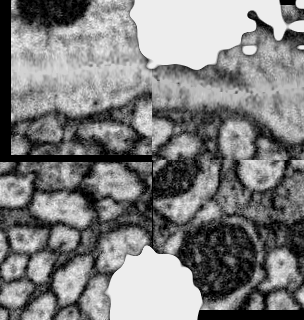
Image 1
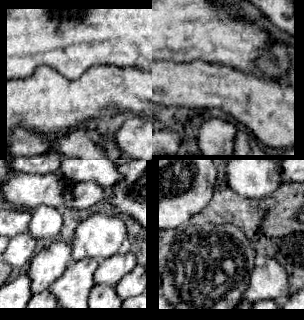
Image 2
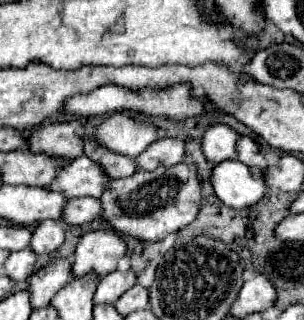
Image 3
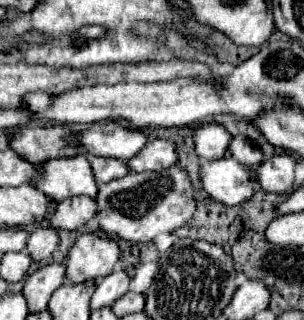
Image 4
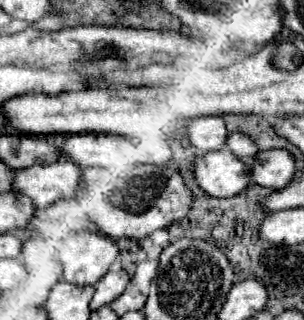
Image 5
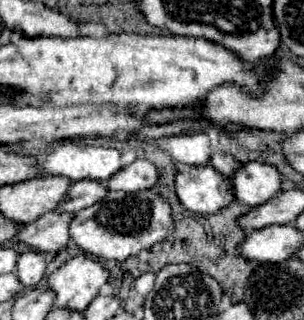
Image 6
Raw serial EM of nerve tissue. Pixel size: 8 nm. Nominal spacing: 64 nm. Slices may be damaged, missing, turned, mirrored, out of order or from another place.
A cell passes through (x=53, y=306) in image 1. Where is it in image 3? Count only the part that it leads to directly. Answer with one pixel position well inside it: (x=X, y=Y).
(x=11, y=318)

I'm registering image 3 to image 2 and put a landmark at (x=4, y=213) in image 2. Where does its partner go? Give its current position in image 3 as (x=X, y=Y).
(x=10, y=225)

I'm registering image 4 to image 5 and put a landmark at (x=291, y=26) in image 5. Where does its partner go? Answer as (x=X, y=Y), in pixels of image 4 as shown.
(x=288, y=31)

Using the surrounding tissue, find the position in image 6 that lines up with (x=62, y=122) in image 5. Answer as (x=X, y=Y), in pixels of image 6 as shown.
(x=59, y=134)

